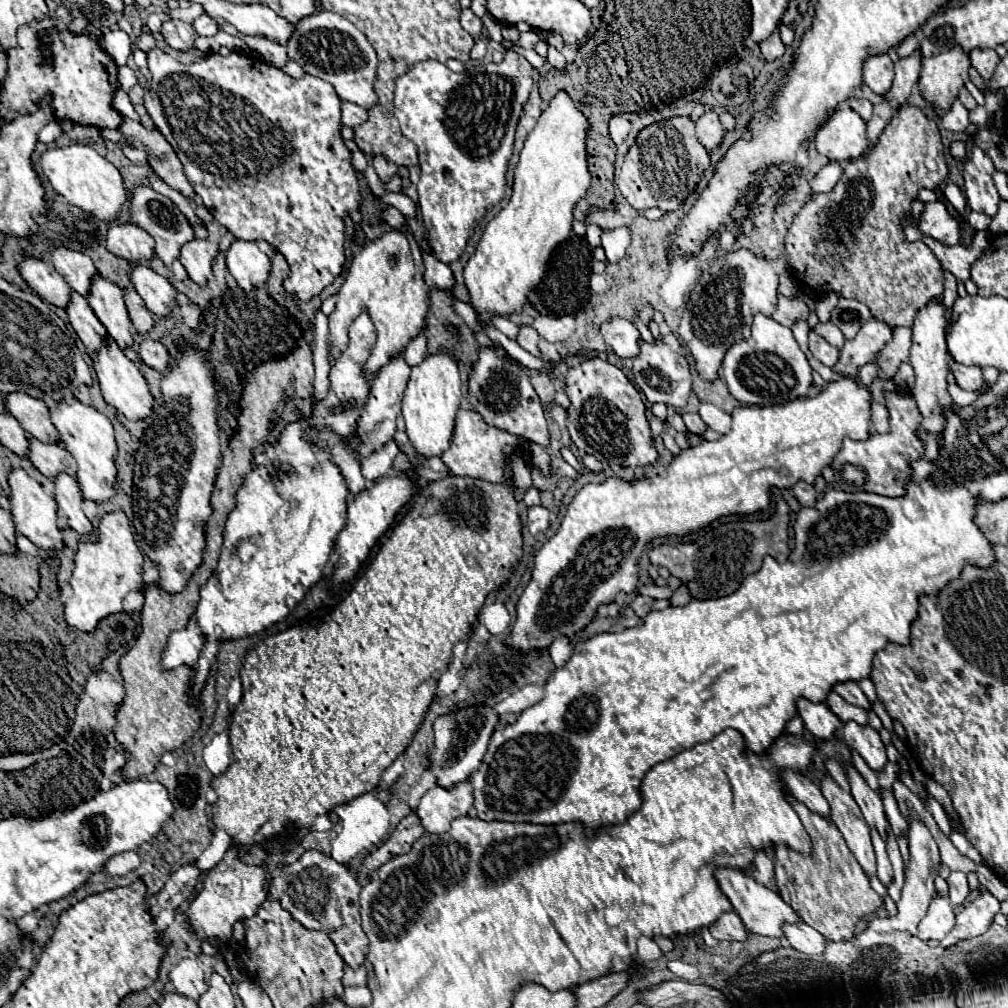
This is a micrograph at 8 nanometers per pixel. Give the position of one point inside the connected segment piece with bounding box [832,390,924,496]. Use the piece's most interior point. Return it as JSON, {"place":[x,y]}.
{"place":[886,458]}

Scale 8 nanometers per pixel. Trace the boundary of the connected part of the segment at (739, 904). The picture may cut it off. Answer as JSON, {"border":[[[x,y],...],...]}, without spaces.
{"border":[[[720,868],[716,870],[716,882],[722,890],[722,894],[730,900],[734,912],[740,916],[742,924],[746,926],[748,932],[752,934],[760,934],[760,936],[782,936],[780,926],[784,922],[798,922],[800,918],[794,914],[794,910],[770,888],[766,888],[764,884],[758,884],[756,880],[752,880],[750,876],[746,876],[744,872],[736,870],[736,868]]]}

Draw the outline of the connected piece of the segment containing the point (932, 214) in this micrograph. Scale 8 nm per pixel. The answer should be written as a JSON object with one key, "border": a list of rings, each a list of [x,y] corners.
{"border":[[[942,202],[926,204],[920,214],[920,230],[924,236],[934,238],[944,246],[956,246],[960,240],[960,230],[954,214]]]}

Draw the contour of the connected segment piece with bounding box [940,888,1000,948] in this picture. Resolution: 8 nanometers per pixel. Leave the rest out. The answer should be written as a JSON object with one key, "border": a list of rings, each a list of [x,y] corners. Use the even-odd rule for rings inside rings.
{"border":[[[980,888],[978,898],[974,898],[968,908],[958,912],[956,926],[948,932],[948,936],[944,940],[940,940],[940,946],[950,948],[958,940],[984,934],[988,930],[988,926],[992,924],[992,916],[996,912],[1000,912],[1000,902],[992,896],[990,890]]]}

